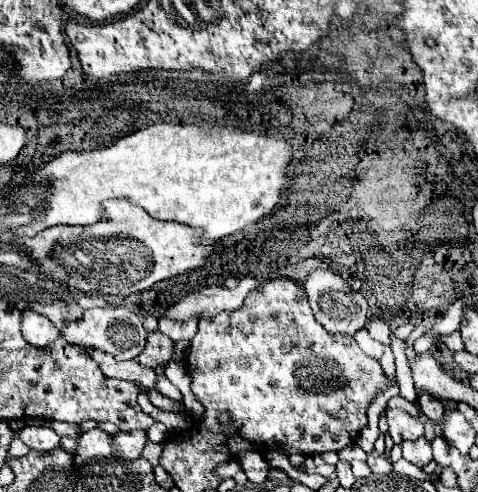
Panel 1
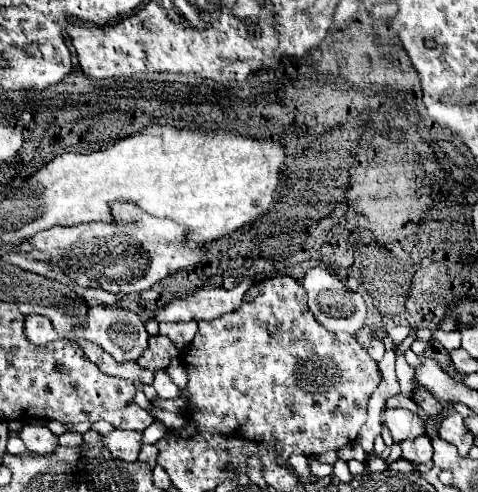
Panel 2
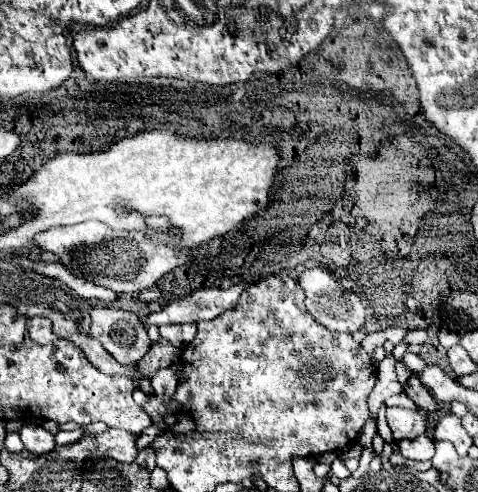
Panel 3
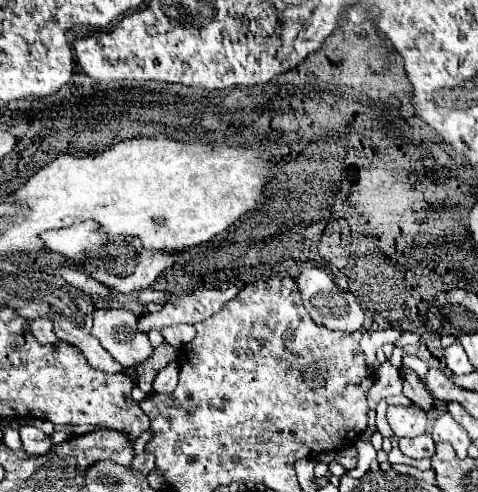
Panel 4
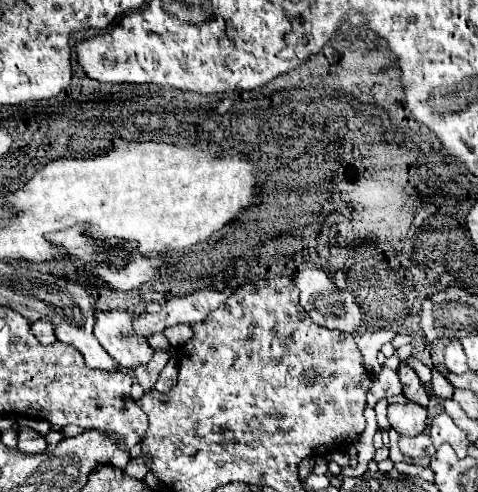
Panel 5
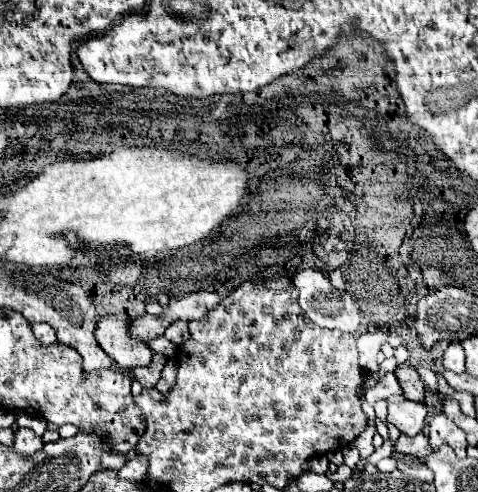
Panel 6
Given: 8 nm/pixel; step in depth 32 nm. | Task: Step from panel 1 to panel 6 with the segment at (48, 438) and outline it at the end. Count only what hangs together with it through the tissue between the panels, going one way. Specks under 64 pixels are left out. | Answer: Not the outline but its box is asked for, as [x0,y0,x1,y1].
[14,428,44,454]

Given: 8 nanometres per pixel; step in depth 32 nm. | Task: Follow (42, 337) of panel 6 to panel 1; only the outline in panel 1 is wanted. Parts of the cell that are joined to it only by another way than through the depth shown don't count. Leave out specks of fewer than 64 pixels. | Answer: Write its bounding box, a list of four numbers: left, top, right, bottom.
[22,310,60,348]

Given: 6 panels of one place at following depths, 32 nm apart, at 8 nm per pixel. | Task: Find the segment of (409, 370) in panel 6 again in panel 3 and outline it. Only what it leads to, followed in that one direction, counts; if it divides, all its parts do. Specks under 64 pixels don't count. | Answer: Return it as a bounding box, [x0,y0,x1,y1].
[406,374,438,412]

